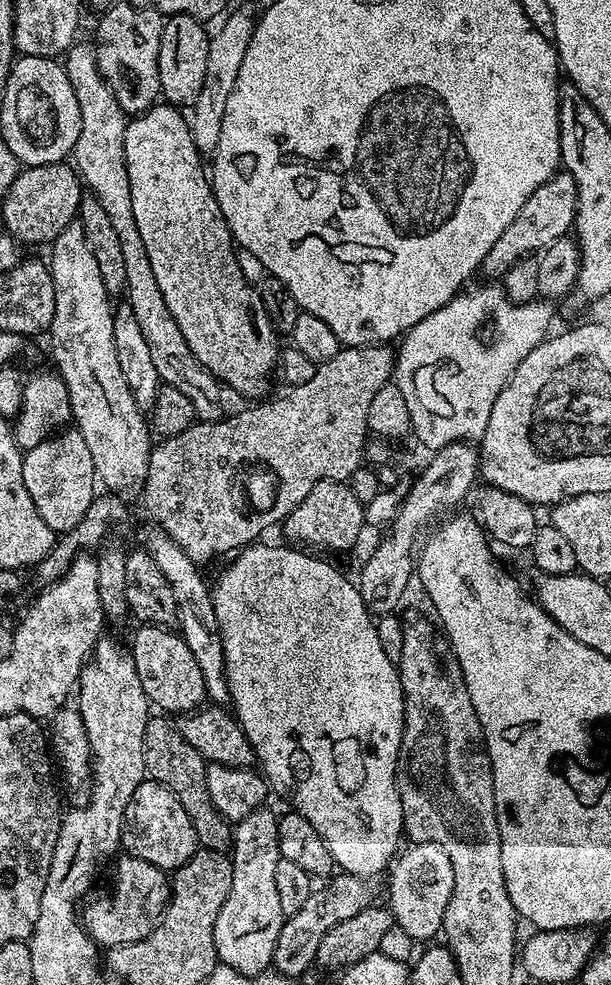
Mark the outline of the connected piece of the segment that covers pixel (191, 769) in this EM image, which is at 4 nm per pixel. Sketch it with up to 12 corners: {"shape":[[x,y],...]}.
{"shape":[[164,714],[148,717],[145,773],[182,802],[199,847],[234,828],[210,802],[208,764]]}

